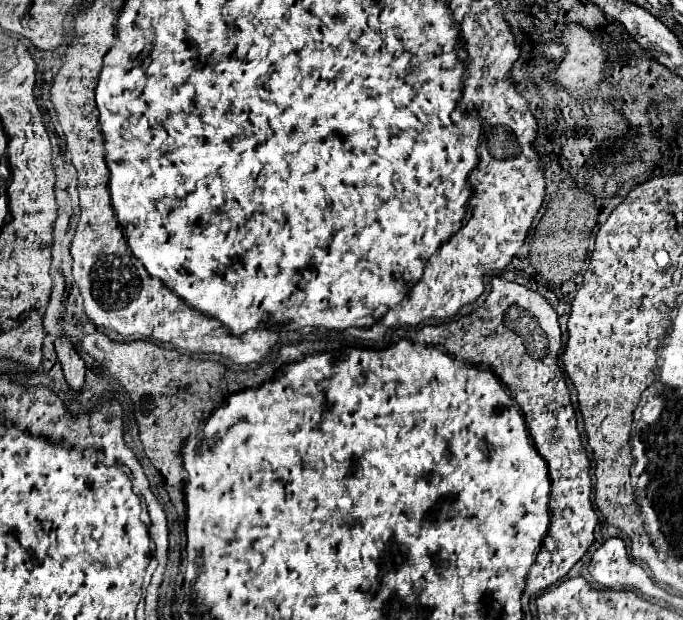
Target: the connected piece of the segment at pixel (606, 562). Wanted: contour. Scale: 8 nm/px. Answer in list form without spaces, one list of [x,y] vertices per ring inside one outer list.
[[[622,538],[606,540],[592,554],[590,574],[604,588],[632,586],[638,588],[636,592],[640,592],[642,596],[652,596],[652,594],[654,598],[666,596],[656,584],[652,584],[648,572],[640,564],[632,562]]]

